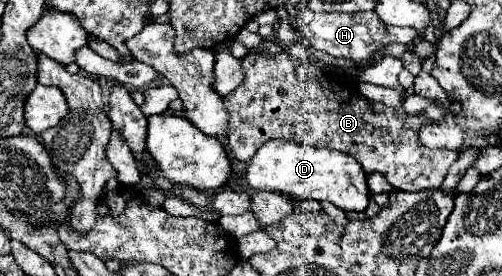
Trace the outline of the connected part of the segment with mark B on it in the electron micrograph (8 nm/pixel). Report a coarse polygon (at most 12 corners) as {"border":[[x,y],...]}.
{"border":[[285,50],[247,54],[227,144],[351,154],[395,190],[439,188],[459,152],[425,148],[403,106]]}

